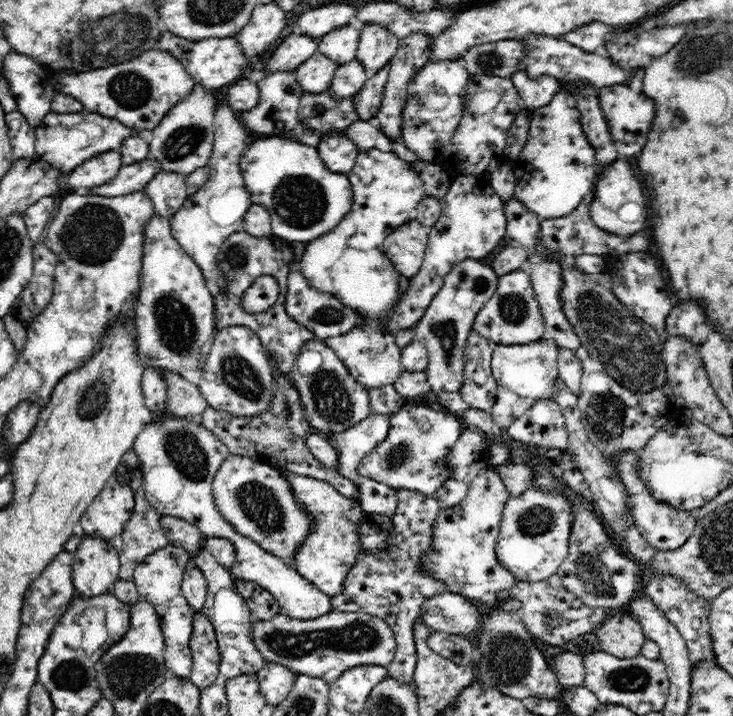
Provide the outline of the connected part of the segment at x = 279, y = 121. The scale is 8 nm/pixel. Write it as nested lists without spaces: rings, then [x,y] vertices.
[[[272,71],[256,78],[259,88],[259,102],[256,108],[243,112],[242,120],[249,132],[258,132],[270,137],[286,136],[299,121],[299,105],[304,94],[304,89],[297,84],[295,71]]]

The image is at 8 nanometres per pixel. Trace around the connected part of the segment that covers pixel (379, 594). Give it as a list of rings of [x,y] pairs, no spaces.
[[[397,490],[399,505],[390,517],[395,521],[396,536],[390,536],[392,550],[388,554],[367,554],[358,552],[358,556],[347,580],[344,581],[343,591],[331,597],[334,610],[340,612],[365,612],[380,620],[385,620],[392,629],[397,644],[392,662],[386,670],[390,677],[414,687],[413,674],[417,656],[414,647],[414,623],[420,620],[421,606],[431,596],[446,593],[446,588],[438,580],[428,577],[418,571],[417,558],[429,549],[433,536],[433,524],[437,521],[440,507],[432,496],[426,496],[416,490]]]

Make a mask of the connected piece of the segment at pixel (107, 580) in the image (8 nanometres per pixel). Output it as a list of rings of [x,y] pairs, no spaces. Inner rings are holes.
[[[82,535],[77,550],[72,553],[72,556],[75,560],[73,562],[72,579],[78,594],[86,598],[106,594],[113,584],[119,580],[120,559],[112,540],[106,540],[97,535]]]

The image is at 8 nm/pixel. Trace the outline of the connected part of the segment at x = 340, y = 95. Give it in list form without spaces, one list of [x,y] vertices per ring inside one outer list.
[[[354,59],[347,64],[339,65],[328,91],[335,100],[354,97],[368,79],[369,76],[362,63]]]

